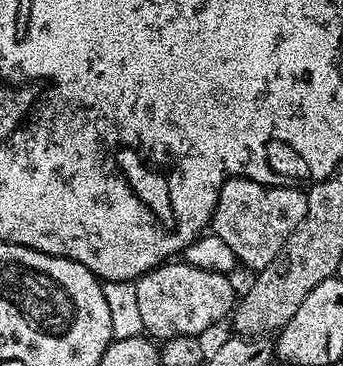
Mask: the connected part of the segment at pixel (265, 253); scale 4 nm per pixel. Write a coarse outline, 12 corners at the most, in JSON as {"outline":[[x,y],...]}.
{"outline":[[223,182],[210,230],[258,273],[306,212],[307,191]]}

